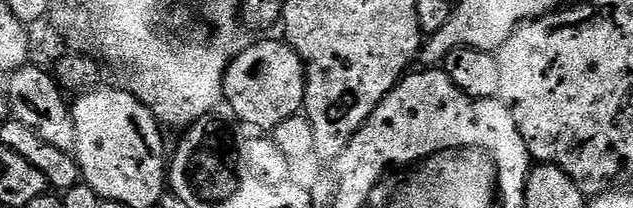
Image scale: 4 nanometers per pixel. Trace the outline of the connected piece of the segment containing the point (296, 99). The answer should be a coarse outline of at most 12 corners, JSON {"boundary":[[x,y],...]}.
{"boundary":[[252,43],[223,100],[255,130],[300,115],[307,69],[291,45]]}

